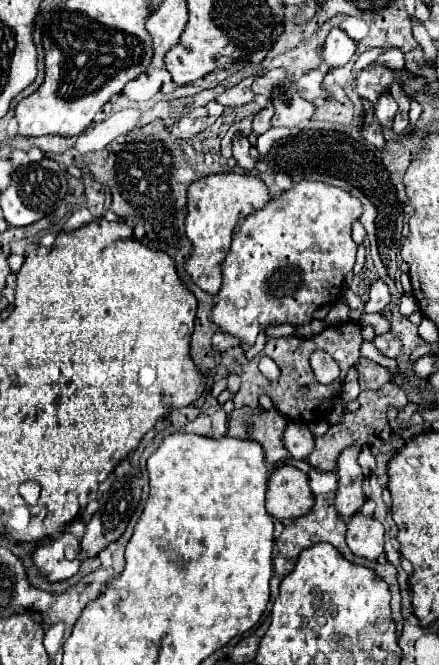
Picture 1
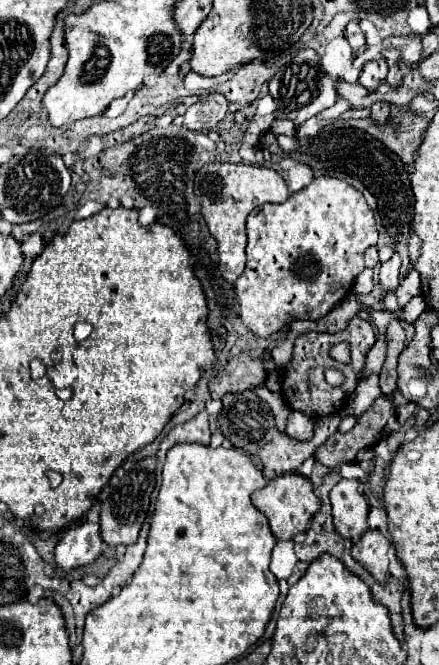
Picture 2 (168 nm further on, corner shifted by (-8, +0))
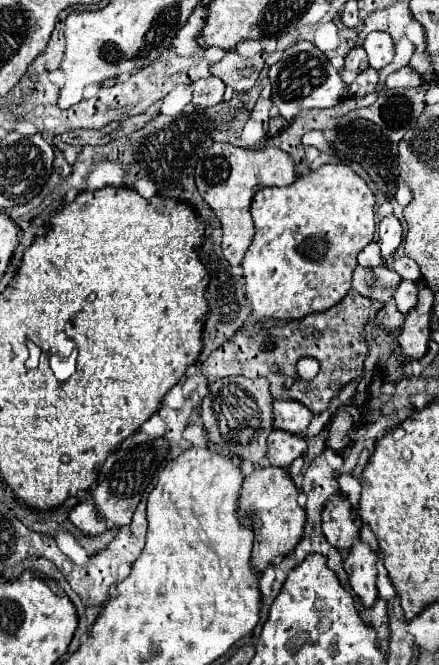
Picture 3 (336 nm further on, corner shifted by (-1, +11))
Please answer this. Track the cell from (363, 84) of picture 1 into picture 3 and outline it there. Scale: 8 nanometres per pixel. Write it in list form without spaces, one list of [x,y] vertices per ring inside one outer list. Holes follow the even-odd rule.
[[[355,46],[347,56],[345,56],[345,70],[351,70],[355,74],[359,74],[361,70],[367,70],[369,68],[369,62],[367,62],[367,54],[361,46]]]

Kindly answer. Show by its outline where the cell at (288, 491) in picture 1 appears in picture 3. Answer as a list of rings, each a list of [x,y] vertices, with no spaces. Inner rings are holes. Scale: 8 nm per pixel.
[[[261,468],[253,474],[245,476],[241,484],[239,496],[239,516],[249,516],[253,522],[253,552],[251,552],[251,568],[257,574],[263,574],[275,558],[287,556],[293,552],[297,542],[301,540],[301,532],[305,526],[305,510],[297,504],[297,486],[291,476],[281,468]]]

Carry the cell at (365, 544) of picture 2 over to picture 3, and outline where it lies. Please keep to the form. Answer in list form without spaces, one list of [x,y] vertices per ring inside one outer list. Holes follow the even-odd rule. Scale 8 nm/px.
[[[357,542],[345,556],[343,562],[345,572],[349,574],[349,584],[355,590],[355,594],[361,598],[361,604],[365,608],[371,608],[377,600],[377,554],[371,550],[369,544]]]

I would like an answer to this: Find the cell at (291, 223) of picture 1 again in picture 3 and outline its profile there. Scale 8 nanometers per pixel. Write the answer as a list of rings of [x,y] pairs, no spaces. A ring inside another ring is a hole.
[[[323,164],[321,168],[299,176],[283,188],[261,188],[251,204],[255,238],[241,262],[247,280],[247,298],[253,304],[255,320],[301,320],[307,314],[325,312],[339,304],[351,290],[351,276],[357,266],[357,254],[373,242],[375,196],[367,182],[347,164]]]

